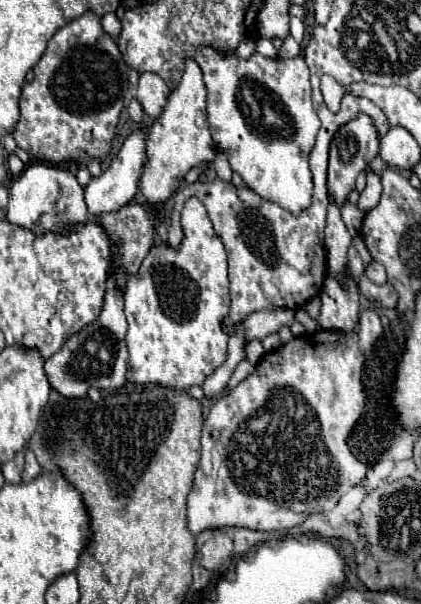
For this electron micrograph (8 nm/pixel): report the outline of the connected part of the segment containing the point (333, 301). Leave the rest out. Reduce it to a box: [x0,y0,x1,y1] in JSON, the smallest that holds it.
[319,277,359,331]

